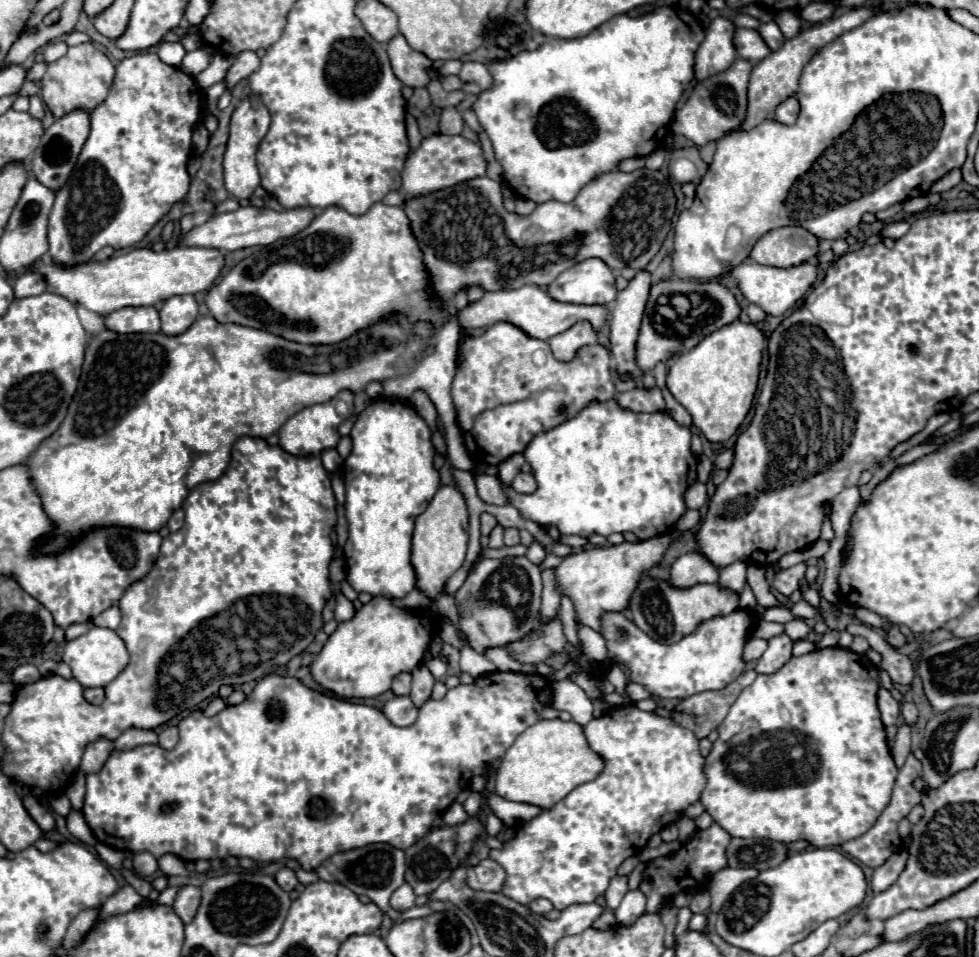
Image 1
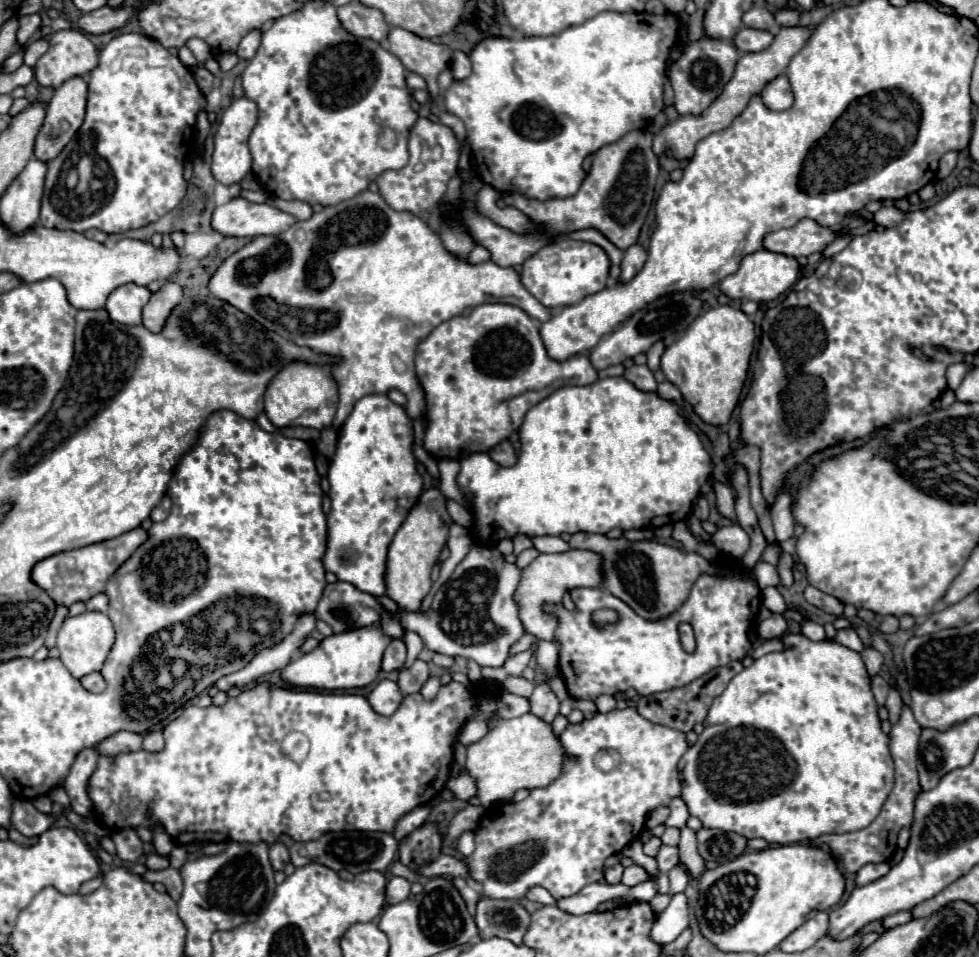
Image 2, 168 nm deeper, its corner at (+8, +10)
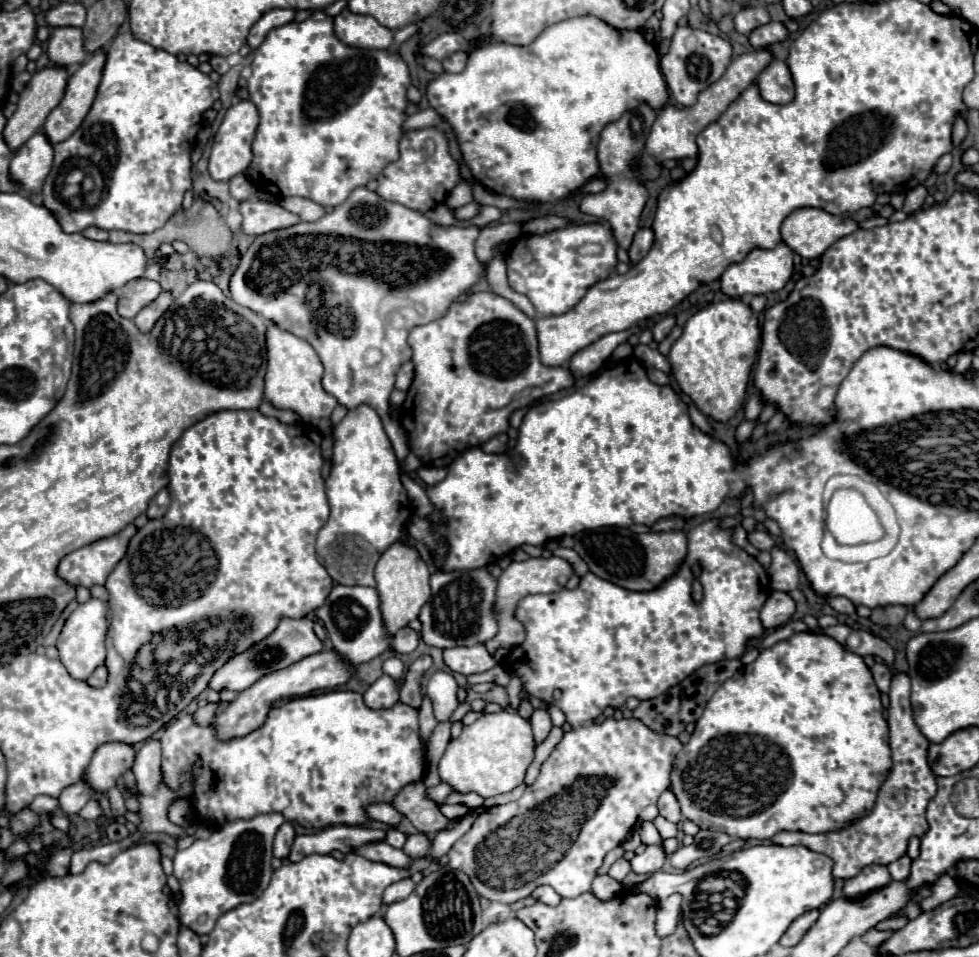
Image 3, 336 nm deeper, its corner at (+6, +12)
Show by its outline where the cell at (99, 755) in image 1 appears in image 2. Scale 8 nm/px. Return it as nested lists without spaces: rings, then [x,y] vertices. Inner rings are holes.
[[[86,748],[78,754],[68,778],[64,780],[64,790],[70,796],[72,810],[80,816],[92,816],[94,814],[94,804],[88,796],[88,782],[96,770],[98,762],[98,752],[94,748]]]

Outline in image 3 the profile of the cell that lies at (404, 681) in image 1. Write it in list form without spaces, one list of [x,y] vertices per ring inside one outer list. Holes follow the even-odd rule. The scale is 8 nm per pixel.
[[[400,628],[396,634],[392,634],[392,638],[390,638],[390,648],[392,648],[394,652],[398,652],[398,654],[410,654],[410,652],[416,650],[418,642],[420,642],[418,632],[414,632],[414,630],[410,630],[410,628]]]

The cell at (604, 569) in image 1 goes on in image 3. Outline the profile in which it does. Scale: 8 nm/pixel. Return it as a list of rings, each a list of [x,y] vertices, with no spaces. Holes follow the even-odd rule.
[[[558,556],[530,558],[526,562],[512,562],[502,576],[498,578],[498,636],[494,640],[490,640],[490,644],[486,644],[486,650],[491,655],[494,654],[496,648],[500,646],[520,646],[526,638],[526,630],[524,624],[516,618],[516,604],[528,596],[528,594],[548,594],[548,592],[558,592],[566,586],[566,582],[576,574],[574,566]]]

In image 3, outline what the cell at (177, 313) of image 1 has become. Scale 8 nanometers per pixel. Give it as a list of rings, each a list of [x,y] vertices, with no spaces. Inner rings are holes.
[[[162,290],[162,294],[160,294],[152,304],[148,304],[146,308],[142,308],[142,310],[138,312],[138,316],[134,318],[134,322],[138,324],[138,328],[140,328],[142,332],[150,332],[150,330],[154,328],[156,320],[170,308],[172,302],[174,302],[172,294],[170,294],[168,290]]]

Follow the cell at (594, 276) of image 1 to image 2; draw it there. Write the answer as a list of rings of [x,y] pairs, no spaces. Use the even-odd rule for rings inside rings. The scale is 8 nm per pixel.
[[[560,240],[542,246],[534,256],[530,256],[522,264],[520,280],[542,306],[562,308],[562,306],[572,306],[584,300],[586,296],[606,288],[608,270],[610,270],[610,260],[600,246],[580,240]]]

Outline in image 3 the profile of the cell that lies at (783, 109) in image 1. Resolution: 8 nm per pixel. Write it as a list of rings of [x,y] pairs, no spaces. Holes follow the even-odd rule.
[[[774,60],[758,76],[760,96],[772,104],[788,104],[794,100],[794,82],[784,60]]]

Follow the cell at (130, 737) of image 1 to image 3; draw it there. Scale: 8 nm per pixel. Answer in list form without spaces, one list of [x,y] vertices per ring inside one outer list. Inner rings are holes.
[[[124,742],[102,744],[94,752],[92,762],[86,770],[86,782],[100,792],[110,790],[112,786],[116,786],[118,778],[132,768],[134,756],[136,750],[132,744],[124,744]]]

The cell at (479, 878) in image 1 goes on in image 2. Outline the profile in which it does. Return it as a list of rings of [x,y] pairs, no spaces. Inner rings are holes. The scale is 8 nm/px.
[[[440,854],[436,860],[428,862],[428,866],[420,866],[420,870],[414,870],[418,876],[460,876],[466,878],[468,876],[468,866],[464,860],[456,858],[456,856],[446,856]]]

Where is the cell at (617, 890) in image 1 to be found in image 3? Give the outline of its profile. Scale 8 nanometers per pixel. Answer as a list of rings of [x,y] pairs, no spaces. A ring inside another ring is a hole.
[[[620,858],[620,860],[616,860],[616,862],[612,864],[608,876],[612,876],[612,878],[618,880],[618,882],[622,882],[622,880],[628,876],[628,872],[630,872],[630,862],[624,860],[624,858]]]

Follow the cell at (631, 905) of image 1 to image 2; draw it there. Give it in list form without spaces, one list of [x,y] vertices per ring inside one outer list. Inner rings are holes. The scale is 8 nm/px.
[[[632,864],[624,870],[624,876],[622,876],[622,884],[628,884],[628,886],[636,886],[640,884],[642,880],[648,880],[650,874],[646,872],[646,868],[638,866],[638,864]]]

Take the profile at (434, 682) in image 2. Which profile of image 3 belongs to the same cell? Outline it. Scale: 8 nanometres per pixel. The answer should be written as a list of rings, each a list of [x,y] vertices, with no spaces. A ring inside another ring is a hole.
[[[428,696],[422,698],[422,706],[420,706],[420,734],[422,738],[430,738],[432,730],[436,728],[438,720],[434,718],[434,710],[432,710],[432,702]]]

